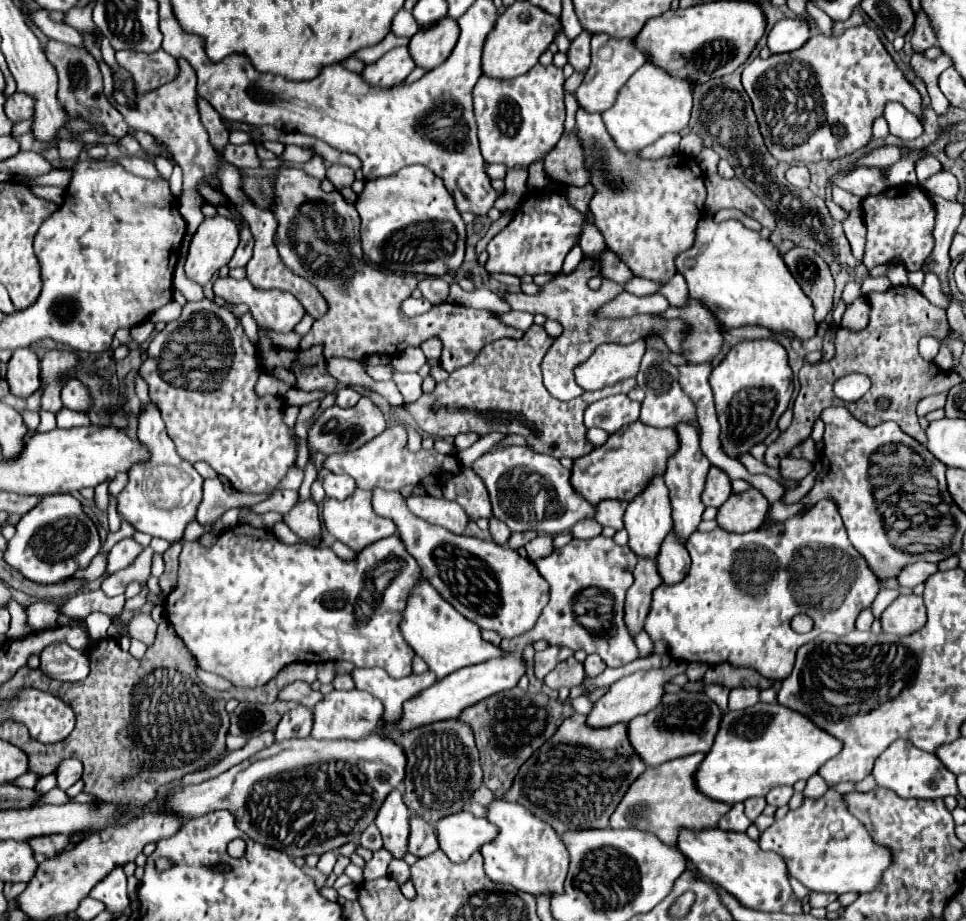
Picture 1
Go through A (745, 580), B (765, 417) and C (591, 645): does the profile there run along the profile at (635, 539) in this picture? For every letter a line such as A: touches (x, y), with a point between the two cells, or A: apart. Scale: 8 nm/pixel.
A: apart
B: apart
C: touches (632, 551)

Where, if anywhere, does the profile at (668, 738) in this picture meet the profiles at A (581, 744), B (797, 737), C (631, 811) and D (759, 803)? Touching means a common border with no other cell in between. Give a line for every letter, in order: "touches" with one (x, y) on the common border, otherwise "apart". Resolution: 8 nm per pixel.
A: touches (633, 747)
B: touches (716, 733)
C: touches (676, 758)
D: apart

